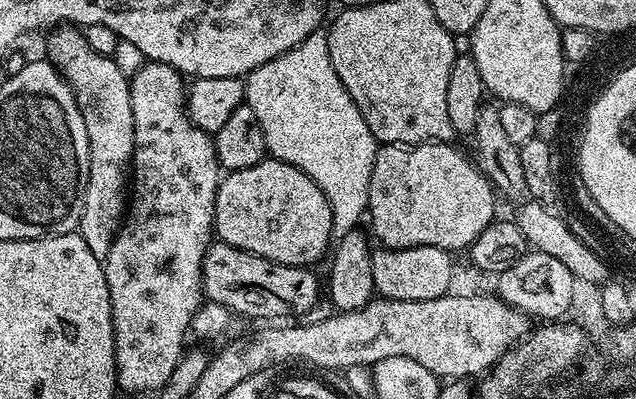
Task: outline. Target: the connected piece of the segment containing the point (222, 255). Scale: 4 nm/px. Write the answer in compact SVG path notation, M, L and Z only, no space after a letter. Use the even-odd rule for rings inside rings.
M220 241L209 244L201 266L201 289L204 298L210 303L218 303L228 307L234 316L246 315L249 319L269 319L265 321L281 321L284 315L305 317L317 303L317 294L322 294L323 287L317 284L309 267L288 267L275 261L267 261L267 257L259 257L255 253L247 253L235 249Z

